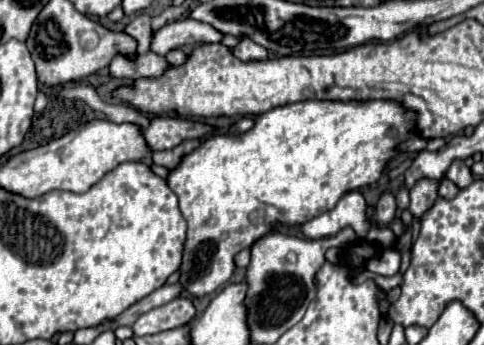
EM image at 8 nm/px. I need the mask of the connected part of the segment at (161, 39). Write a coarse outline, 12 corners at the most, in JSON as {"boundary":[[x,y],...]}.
{"boundary":[[193,19],[153,31],[151,51],[167,55],[185,45],[219,43],[223,35]]}

